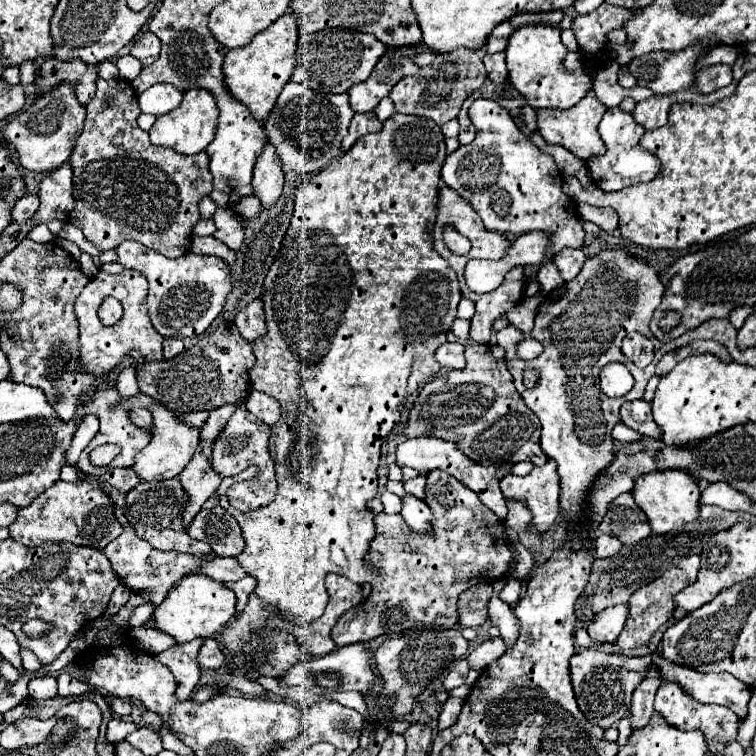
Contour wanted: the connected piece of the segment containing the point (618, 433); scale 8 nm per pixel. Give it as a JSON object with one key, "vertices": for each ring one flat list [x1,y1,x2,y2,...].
{"vertices":[[619,422,615,428,613,428,611,436,613,436,615,440,619,440,619,442,637,442,637,440,641,438,641,434,637,434,635,430,625,428,625,424,621,424,621,422]]}

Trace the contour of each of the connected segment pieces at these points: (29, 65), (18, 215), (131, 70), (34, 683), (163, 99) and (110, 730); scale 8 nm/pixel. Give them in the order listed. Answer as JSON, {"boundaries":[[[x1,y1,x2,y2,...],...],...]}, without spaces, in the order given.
{"boundaries":[[[27,60,25,64,19,66,21,68,21,84,33,84,35,80,35,72,37,72,37,64,33,60]],[[35,194,23,196,23,198,15,204,15,208,13,208,13,222,15,222,15,224,21,224,21,222,33,218,33,214,37,212,37,208,39,208,39,198,37,198]],[[121,56,117,62,117,68,119,68,119,76,121,78,125,78,125,80,133,80,133,78,137,78,137,74,141,72,141,64,133,58,133,56]],[[41,676,29,682,29,698,47,700,55,694,57,694,57,680,53,676]],[[155,84,153,88,139,94,139,108,145,114,161,116,177,108,181,100,183,100,183,94,177,88,173,88,171,84]],[[113,718,113,720,109,722,109,726,107,726,107,742,117,744,117,742,125,740,125,736,131,734,131,732,135,732,135,730,137,730,137,724,133,724,133,722,123,722,123,720]]]}

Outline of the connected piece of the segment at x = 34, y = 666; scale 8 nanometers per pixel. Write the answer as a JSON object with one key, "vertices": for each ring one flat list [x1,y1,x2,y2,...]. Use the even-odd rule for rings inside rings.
{"vertices":[[21,648,21,660,23,660,25,670,39,670,41,668,37,656,29,648]]}

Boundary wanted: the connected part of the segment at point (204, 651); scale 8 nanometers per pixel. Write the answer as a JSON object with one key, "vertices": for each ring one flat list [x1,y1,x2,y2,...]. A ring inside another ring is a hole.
{"vertices":[[207,638,199,650,199,656,197,656,197,662,199,666,203,668,213,668,213,670,219,670,227,664,225,660,225,654,221,650,221,646,217,644,215,638]]}

